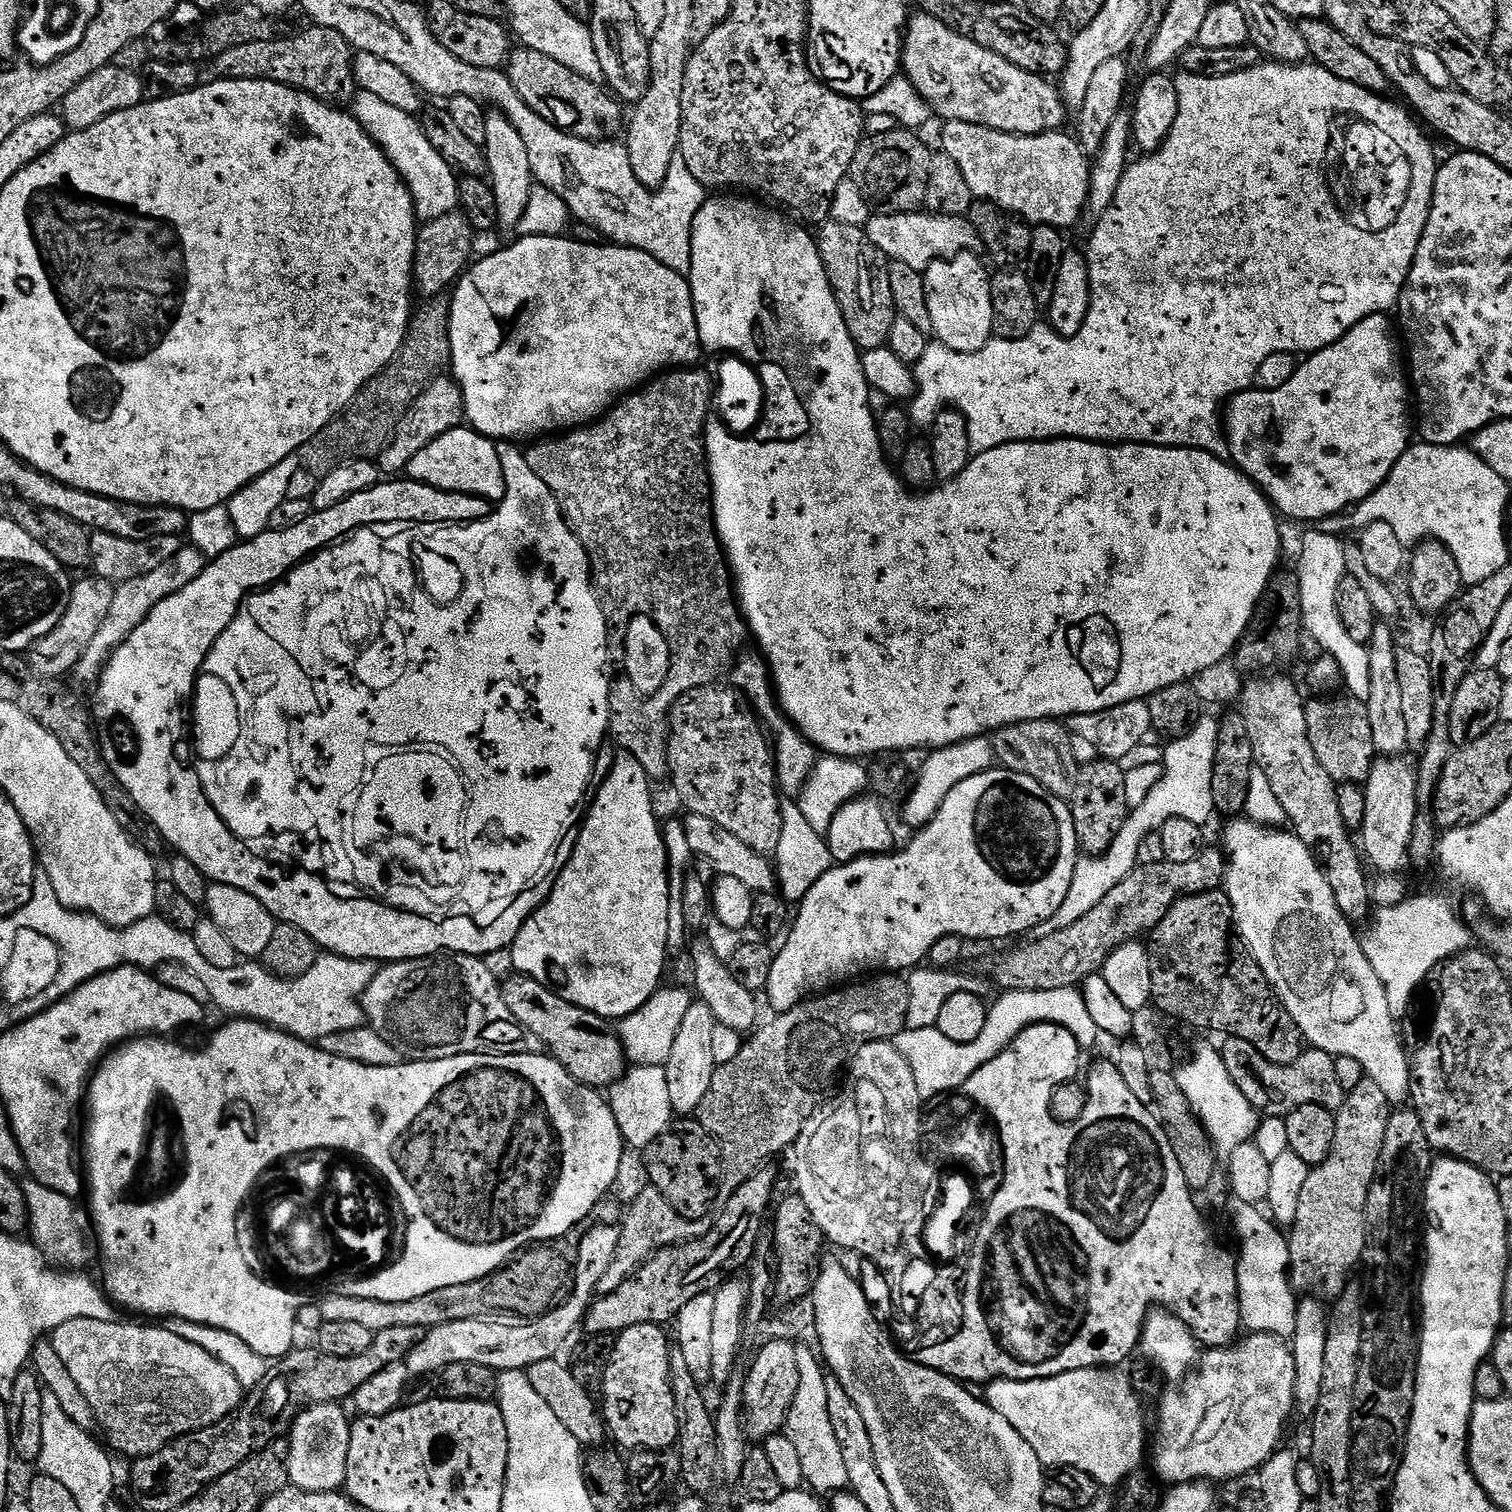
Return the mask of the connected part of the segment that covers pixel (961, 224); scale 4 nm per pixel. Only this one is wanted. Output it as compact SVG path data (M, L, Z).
M927 210L903 212L902 214L873 215L866 225L870 242L882 250L889 261L906 262L914 270L924 272L936 260L946 260L960 252L971 252L981 247L977 225L964 216L933 215Z

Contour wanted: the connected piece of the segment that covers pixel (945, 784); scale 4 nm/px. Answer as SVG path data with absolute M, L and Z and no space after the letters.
M975 736L948 748L937 748L925 756L928 757L920 768L920 789L912 797L907 797L908 805L904 808L904 820L912 830L919 830L932 821L942 802L946 802L946 794L950 794L950 790L954 790L958 782L974 778L974 774L988 772L997 763L996 746L988 736Z

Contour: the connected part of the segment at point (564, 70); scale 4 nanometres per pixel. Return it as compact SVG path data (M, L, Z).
M517 47L508 58L506 71L514 90L546 122L558 126L564 132L583 140L610 140L620 135L626 128L626 112L621 101L603 83L582 78L582 74L574 74L562 62L550 58L550 54L542 54L542 50L530 50Z

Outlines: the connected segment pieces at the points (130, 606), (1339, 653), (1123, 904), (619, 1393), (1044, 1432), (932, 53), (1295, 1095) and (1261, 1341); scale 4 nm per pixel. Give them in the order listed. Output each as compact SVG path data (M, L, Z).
M182 546L178 554L162 562L162 566L150 570L150 574L142 574L142 578L130 578L126 582L115 585L116 593L114 602L110 602L110 611L106 613L102 626L98 626L98 634L94 634L90 646L86 646L80 661L76 663L74 676L84 684L95 685L104 667L108 665L108 659L112 657L112 653L118 646L122 646L122 642L126 642L130 634L134 634L134 630L138 630L138 626L142 626L142 622L146 622L150 610L154 610L158 602L166 602L170 594L178 594L178 590L190 586L190 582L194 582L194 578L202 574L202 570L209 562L208 557L204 556L199 549L193 546Z
M1308 532L1300 540L1300 568L1298 575L1302 586L1302 618L1304 630L1316 639L1321 653L1330 655L1341 668L1340 679L1347 695L1355 700L1367 702L1370 698L1370 654L1365 645L1354 642L1338 618L1338 586L1347 573L1344 561L1344 544L1328 532Z
M1205 847L1204 853L1194 862L1170 862L1162 861L1158 865L1137 864L1132 872L1128 873L1090 914L1085 914L1074 922L1074 926L1066 926L1066 930L1054 930L1054 934L1046 934L1039 938L1032 938L1029 944L1024 944L1021 948L1012 948L1005 956L1000 956L992 964L992 976L990 980L993 985L997 984L997 989L1010 992L1037 992L1038 990L1062 990L1063 988L1076 988L1083 985L1086 978L1095 976L1103 969L1108 961L1108 955L1118 946L1122 946L1128 940L1134 940L1151 933L1152 929L1166 918L1176 901L1184 896L1193 896L1199 892L1215 892L1225 883L1226 880L1226 856L1219 847Z
M643 1324L630 1326L615 1337L604 1379L602 1415L611 1439L613 1436L621 1449L668 1450L679 1441L672 1367L668 1357L670 1336L664 1332L667 1331L661 1325Z
M1101 1366L1070 1370L1041 1380L993 1380L986 1388L986 1403L1034 1446L1034 1454L1038 1454L1045 1469L1086 1470L1101 1486L1120 1486L1129 1476L1141 1471L1140 1463L1144 1460L1144 1412L1136 1390L1137 1385L1126 1371L1116 1366Z
M925 12L908 17L902 72L944 122L961 120L1015 136L1037 136L1063 129L1064 119L1070 115L1059 87L1051 79L1006 62L994 50L978 46L978 42L950 30L946 22L938 22Z
M1228 1038L1223 1042L1222 1055L1226 1070L1230 1070L1230 1078L1234 1078L1238 1090L1246 1094L1246 1102L1250 1102L1250 1106L1254 1106L1265 1117L1285 1117L1298 1106L1307 1104L1317 1104L1333 1110L1342 1106L1346 1093L1338 1083L1334 1058L1330 1053L1305 1050L1293 1064L1275 1064L1262 1058L1262 1054L1258 1054L1258 1050L1250 1046L1250 1042L1235 1038Z
M1253 1332L1237 1339L1226 1348L1209 1348L1201 1355L1194 1374L1179 1385L1177 1392L1168 1392L1160 1400L1160 1421L1156 1424L1156 1449L1152 1452L1152 1464L1156 1472L1165 1480L1165 1485L1190 1484L1193 1482L1213 1482L1212 1480L1236 1480L1247 1472L1255 1473L1264 1467L1264 1463L1281 1447L1280 1439L1284 1436L1284 1427L1288 1419L1293 1419L1296 1399L1294 1398L1294 1382L1296 1370L1291 1347L1278 1336L1266 1332Z

